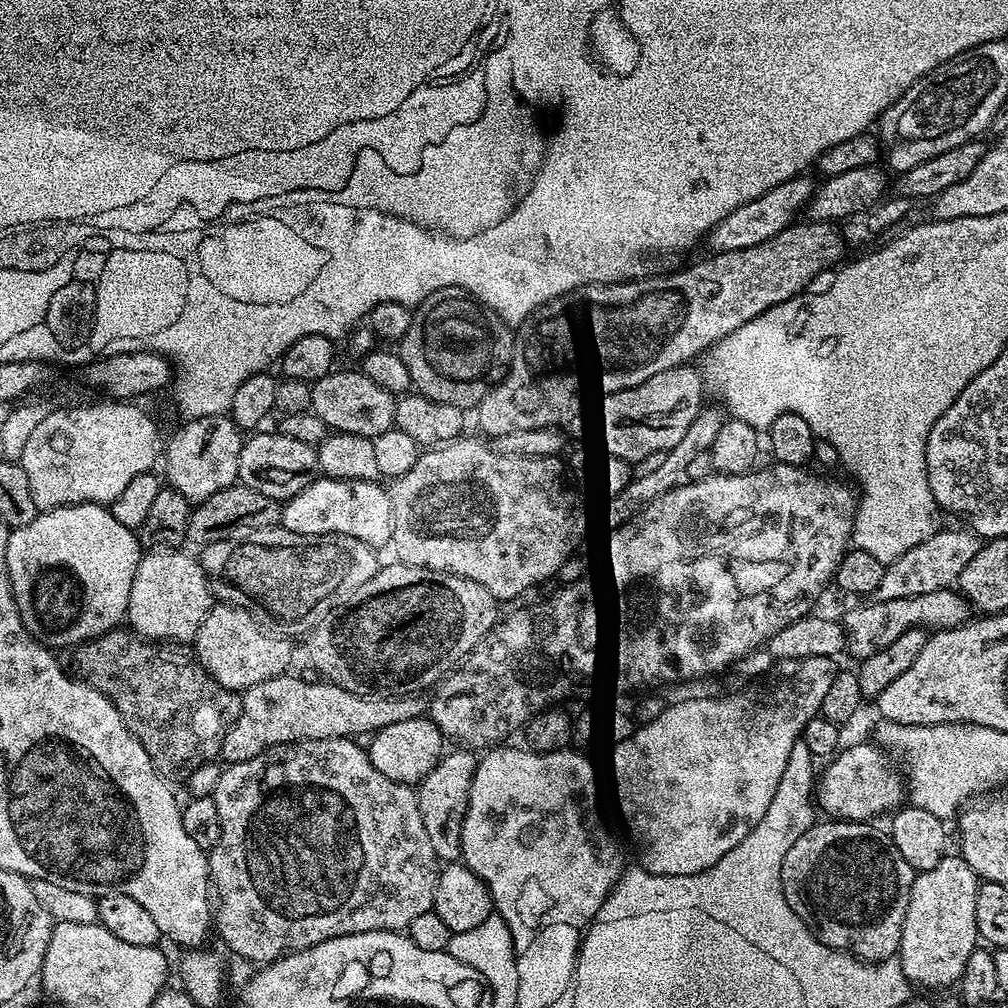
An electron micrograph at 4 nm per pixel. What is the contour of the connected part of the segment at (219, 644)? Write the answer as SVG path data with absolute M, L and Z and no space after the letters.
M215 603L198 628L194 655L208 674L231 692L243 693L250 686L285 675L294 660L296 646L286 634L264 630L244 608Z

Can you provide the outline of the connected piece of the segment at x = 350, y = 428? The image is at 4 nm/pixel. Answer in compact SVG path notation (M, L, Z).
M333 370L312 385L311 411L333 433L345 432L375 438L384 432L393 431L396 419L397 397L382 390L378 382L370 382L362 370L339 372Z

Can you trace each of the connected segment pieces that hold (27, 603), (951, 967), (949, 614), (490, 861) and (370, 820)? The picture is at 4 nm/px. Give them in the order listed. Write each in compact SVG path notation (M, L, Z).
M66 504L62 508L49 508L37 514L34 522L30 522L21 528L11 529L8 533L8 545L6 546L6 570L10 578L12 597L16 603L16 609L20 612L24 629L31 636L36 637L44 647L53 650L59 650L59 648L72 650L83 644L85 640L93 640L96 636L113 631L119 625L116 623L119 620L123 621L127 617L130 586L134 582L134 574L140 565L141 555L142 544L137 533L133 529L122 526L122 522L118 522L118 518L114 518L111 507L102 504Z
M945 854L934 870L913 875L898 953L909 985L948 988L961 979L967 959L978 947L974 904L978 902L981 883L959 854Z
M939 588L930 594L922 594L914 598L898 598L883 602L860 602L842 617L844 625L844 642L847 655L852 655L856 662L870 658L872 654L884 650L896 638L917 626L927 630L957 628L967 624L970 619L970 605L959 591L952 588Z
M496 746L485 751L479 757L476 765L476 773L468 795L468 809L464 814L460 835L463 863L474 869L484 879L490 894L496 892L496 897L492 899L493 903L500 900L500 896L508 896L508 892L512 892L512 896L516 896L516 892L520 892L520 888L524 888L524 892L520 892L520 896L524 896L524 904L512 904L512 911L506 916L513 929L532 927L532 930L539 930L550 923L565 923L579 930L583 929L595 920L598 910L604 905L606 898L616 885L616 881L622 875L620 856L616 853L616 840L608 833L608 828L604 825L604 816L600 813L600 796L596 793L596 768L592 765L591 758L583 756L580 752L568 752L569 750L534 752L524 746L519 746L520 748L504 747L508 746Z
M337 738L334 740L298 740L294 744L279 744L273 748L268 748L262 754L258 754L254 758L250 758L246 762L238 762L237 764L227 765L223 769L221 777L218 778L217 788L214 793L214 799L218 806L218 822L220 823L220 837L216 840L216 845L208 852L208 878L210 881L211 891L214 893L214 928L220 931L220 936L224 939L224 944L229 948L232 954L238 956L244 953L245 958L253 965L263 966L271 964L274 960L288 955L290 952L300 952L304 948L309 948L315 944L326 942L335 936L349 936L350 934L358 934L366 931L390 931L400 932L407 929L410 922L414 922L414 918L418 918L418 914L426 914L433 911L436 902L436 878L438 875L438 861L434 854L434 846L430 846L430 834L426 834L426 826L422 822L422 814L420 813L420 801L417 793L413 791L407 784L399 784L390 778L386 778L386 774L379 772L370 762L367 751L363 747L359 748L357 741L352 738Z

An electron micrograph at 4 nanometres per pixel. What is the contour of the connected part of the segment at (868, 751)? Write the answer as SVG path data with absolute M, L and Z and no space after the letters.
M875 743L852 744L841 747L827 761L828 769L822 771L815 785L814 800L825 817L834 820L875 821L875 816L891 813L901 807L906 796L906 784L901 773L891 768L889 757Z

